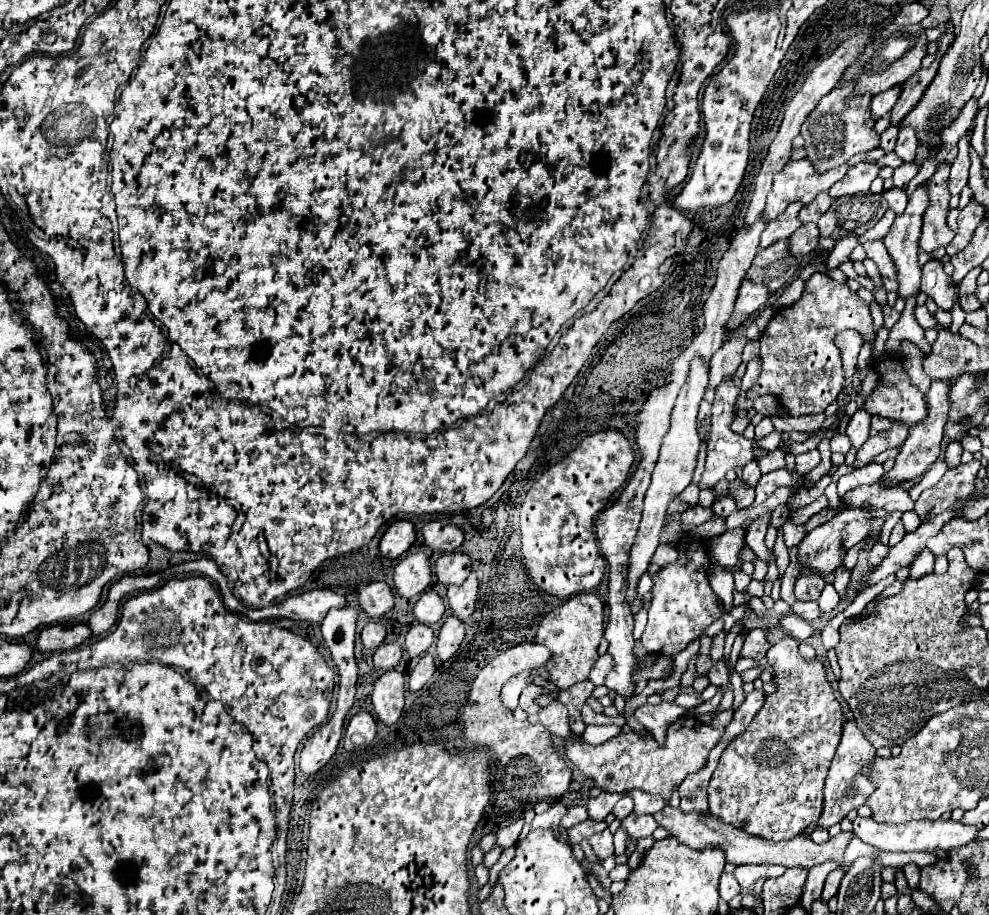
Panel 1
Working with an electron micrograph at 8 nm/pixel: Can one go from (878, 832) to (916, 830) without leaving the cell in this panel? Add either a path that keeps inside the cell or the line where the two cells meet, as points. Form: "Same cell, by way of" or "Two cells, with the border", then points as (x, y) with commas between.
Same cell, by way of (895, 841)

